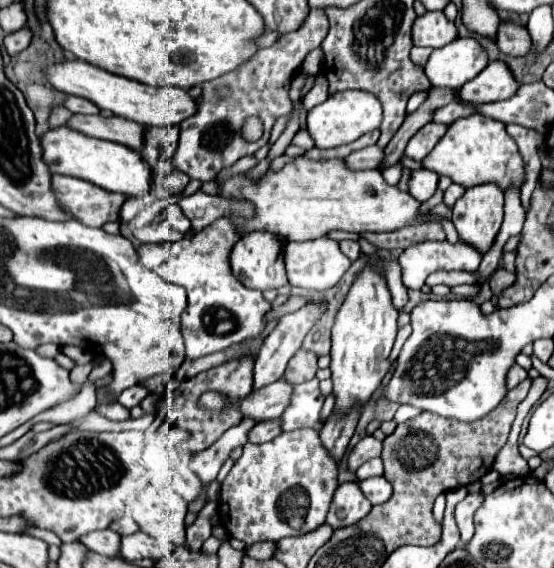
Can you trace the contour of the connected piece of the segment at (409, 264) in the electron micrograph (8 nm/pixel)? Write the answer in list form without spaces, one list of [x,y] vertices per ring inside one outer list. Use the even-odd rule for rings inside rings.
[[[420,242],[406,248],[396,262],[402,268],[402,282],[408,290],[420,290],[424,280],[436,270],[466,270],[476,272],[482,256],[470,250],[464,242]]]

